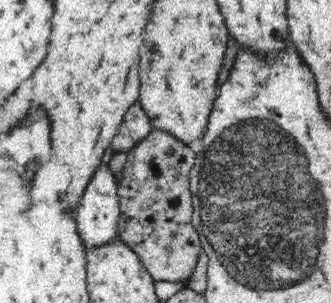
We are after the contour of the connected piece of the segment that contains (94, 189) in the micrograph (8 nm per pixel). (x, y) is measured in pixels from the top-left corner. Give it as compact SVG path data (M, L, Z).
M101 163L98 171L93 175L81 196L74 218L77 233L82 239L85 249L99 247L99 245L105 245L105 243L113 241L118 235L120 215L120 197L117 180L115 180L109 165Z

